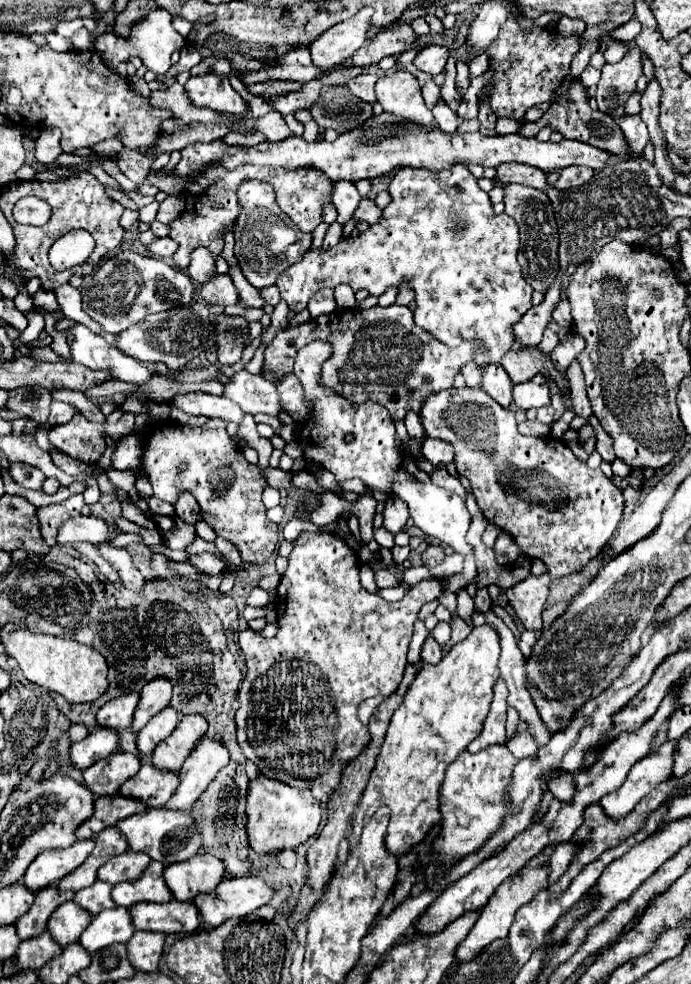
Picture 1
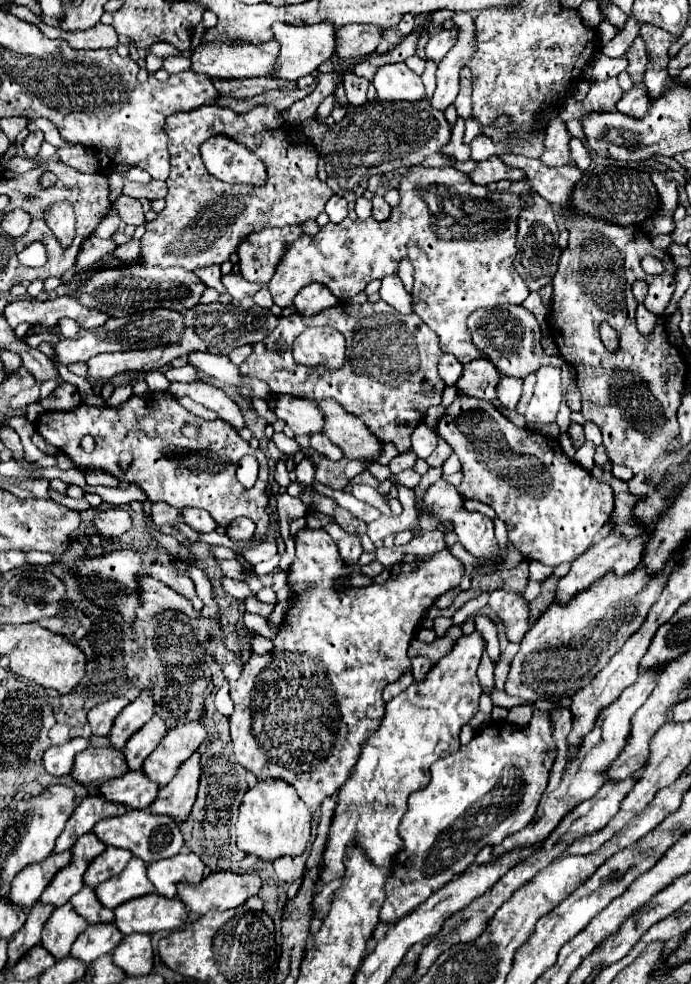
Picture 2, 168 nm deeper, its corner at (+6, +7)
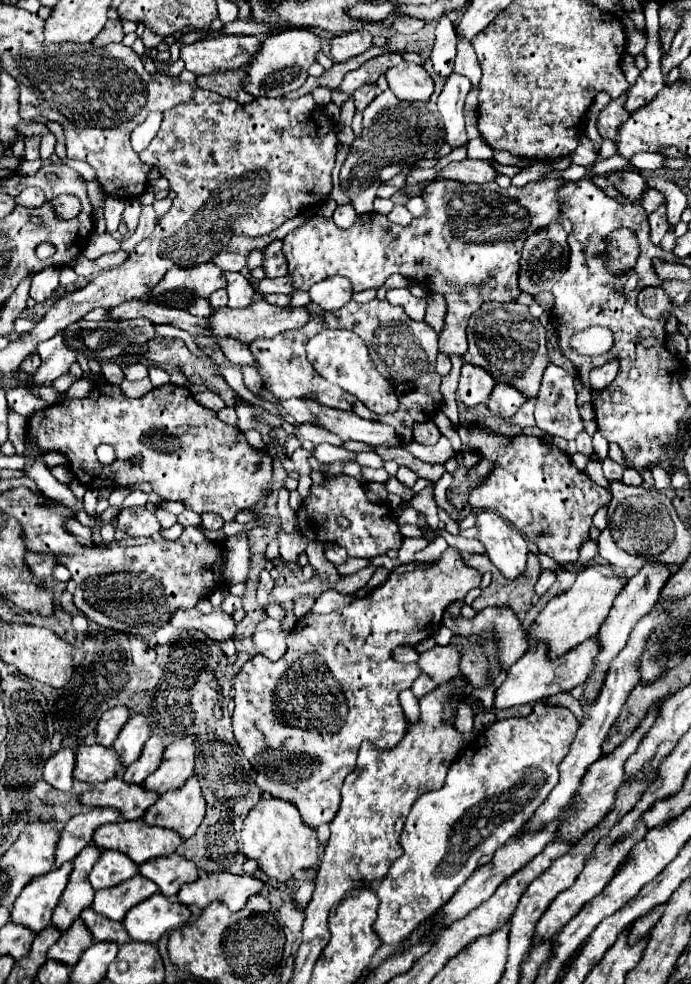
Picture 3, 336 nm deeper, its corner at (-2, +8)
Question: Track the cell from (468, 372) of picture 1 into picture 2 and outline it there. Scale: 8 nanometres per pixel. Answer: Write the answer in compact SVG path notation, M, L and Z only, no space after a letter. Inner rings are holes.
M443 353L443 357L439 359L439 375L447 385L455 385L457 377L461 375L463 365L459 361L455 361L455 357Z

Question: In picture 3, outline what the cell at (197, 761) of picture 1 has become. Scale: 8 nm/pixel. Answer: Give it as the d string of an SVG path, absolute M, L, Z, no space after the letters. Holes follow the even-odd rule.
M191 776L181 788L165 792L153 804L143 822L151 826L163 826L179 832L183 838L193 836L205 816L205 798L201 794L197 776Z

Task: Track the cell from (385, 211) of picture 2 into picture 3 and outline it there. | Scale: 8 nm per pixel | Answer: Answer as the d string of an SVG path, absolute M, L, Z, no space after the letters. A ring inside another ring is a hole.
M395 206L395 208L389 212L387 218L389 218L391 222L395 222L395 224L409 224L413 216L407 212L405 206Z

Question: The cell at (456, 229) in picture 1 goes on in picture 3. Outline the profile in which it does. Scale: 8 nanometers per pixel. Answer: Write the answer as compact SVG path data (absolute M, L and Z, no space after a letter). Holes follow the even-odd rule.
M435 178L427 184L421 198L427 204L427 212L419 218L413 218L411 224L402 226L390 222L381 214L359 214L357 222L341 230L335 226L331 218L315 216L301 228L295 228L291 234L283 238L283 254L289 262L291 276L291 296L297 292L307 292L313 284L329 278L343 276L351 282L355 292L363 292L369 288L381 288L391 274L401 274L411 282L419 282L425 286L429 294L441 294L447 302L445 324L439 334L439 350L443 354L465 356L467 352L467 320L479 310L483 302L515 302L523 292L519 286L519 258L521 248L527 236L545 228L551 220L559 218L559 202L555 200L555 192L563 184L561 178L555 180L535 180L523 188L499 188L495 182L487 184L461 184L449 178Z

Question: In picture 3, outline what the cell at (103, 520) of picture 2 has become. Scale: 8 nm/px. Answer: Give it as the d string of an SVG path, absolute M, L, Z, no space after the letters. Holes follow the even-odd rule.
M125 508L117 516L117 528L129 536L151 536L161 530L161 524L145 508Z

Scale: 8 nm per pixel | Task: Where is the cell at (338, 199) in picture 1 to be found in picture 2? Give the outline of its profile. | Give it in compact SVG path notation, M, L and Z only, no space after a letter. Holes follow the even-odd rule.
M333 195L333 197L327 201L327 205L325 205L325 213L329 215L331 223L341 223L341 221L347 217L347 213L349 213L347 201L345 201L343 197L339 197L339 195Z

